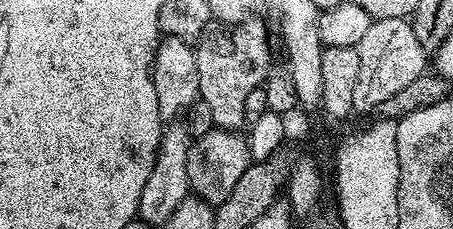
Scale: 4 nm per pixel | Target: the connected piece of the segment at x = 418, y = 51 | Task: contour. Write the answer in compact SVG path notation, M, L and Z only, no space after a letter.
M375 19L372 20L367 29L367 34L363 36L363 41L356 46L359 53L359 81L355 84L355 101L353 110L359 116L376 112L383 101L388 101L399 89L404 89L409 82L415 81L415 77L426 74L427 52L423 45L415 37L415 31L409 19Z

